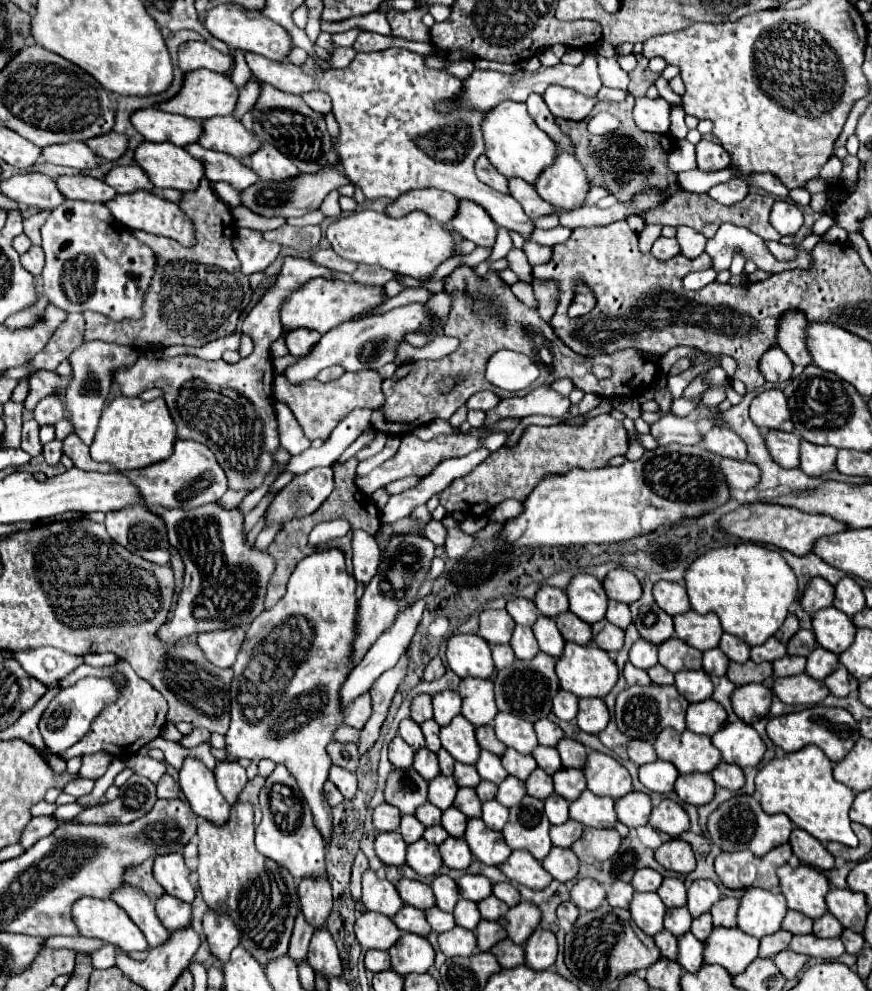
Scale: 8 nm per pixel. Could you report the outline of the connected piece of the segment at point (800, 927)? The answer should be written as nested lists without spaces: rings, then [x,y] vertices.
[[[787,911],[787,917],[783,919],[783,925],[781,925],[785,931],[791,931],[791,933],[801,933],[801,935],[807,935],[811,933],[813,929],[813,921],[807,917],[807,915],[801,915],[797,911]]]

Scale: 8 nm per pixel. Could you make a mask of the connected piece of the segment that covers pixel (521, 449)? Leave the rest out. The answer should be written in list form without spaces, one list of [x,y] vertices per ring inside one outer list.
[[[611,415],[591,417],[583,427],[579,425],[553,425],[537,427],[529,425],[521,441],[515,447],[507,443],[491,453],[483,463],[479,463],[469,475],[455,479],[447,489],[439,493],[439,503],[447,511],[463,511],[465,515],[487,515],[493,507],[505,499],[521,501],[547,473],[565,473],[573,467],[597,469],[607,467],[609,459],[615,455],[625,455],[629,447],[627,431],[621,421],[615,421]]]

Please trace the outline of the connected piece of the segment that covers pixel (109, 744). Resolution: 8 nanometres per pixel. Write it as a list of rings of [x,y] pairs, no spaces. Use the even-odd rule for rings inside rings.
[[[123,661],[123,663],[119,663],[117,667],[103,667],[103,669],[95,669],[95,667],[89,667],[89,665],[81,665],[81,667],[77,667],[77,669],[69,675],[69,679],[83,679],[83,677],[87,677],[87,675],[99,675],[99,677],[103,677],[103,675],[107,675],[107,673],[111,673],[111,671],[117,671],[117,669],[127,675],[127,687],[123,689],[123,693],[119,695],[119,699],[117,699],[113,705],[105,707],[105,709],[95,717],[95,721],[92,722],[88,733],[81,741],[75,743],[71,749],[67,749],[62,756],[58,757],[48,753],[45,754],[49,766],[55,773],[63,773],[67,760],[71,759],[71,757],[75,757],[75,755],[87,755],[97,753],[97,751],[105,751],[105,753],[109,753],[109,755],[113,755],[113,757],[125,759],[125,755],[131,757],[131,755],[137,753],[145,743],[149,743],[151,739],[159,737],[161,727],[165,725],[167,701],[165,701],[165,697],[163,697],[149,681],[141,679],[141,677],[131,669],[129,663]]]

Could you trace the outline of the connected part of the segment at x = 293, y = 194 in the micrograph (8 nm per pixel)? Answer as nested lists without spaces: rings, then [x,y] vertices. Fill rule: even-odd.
[[[327,165],[321,171],[317,171],[315,175],[303,175],[299,173],[295,179],[281,179],[279,183],[275,181],[259,181],[253,183],[251,187],[247,187],[247,191],[241,193],[243,205],[249,207],[251,211],[259,213],[259,215],[267,215],[267,217],[301,217],[309,211],[319,209],[321,201],[325,199],[325,195],[341,185],[353,185],[351,181],[347,181],[347,175],[343,175],[339,171],[339,165]]]

